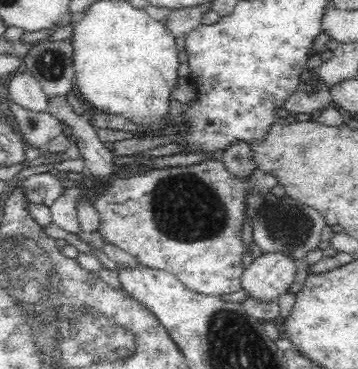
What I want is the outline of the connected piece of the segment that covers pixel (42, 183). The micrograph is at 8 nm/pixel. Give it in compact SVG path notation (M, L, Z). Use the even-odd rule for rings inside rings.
M40 173L29 176L21 183L27 202L52 206L65 188L58 177L50 173Z

